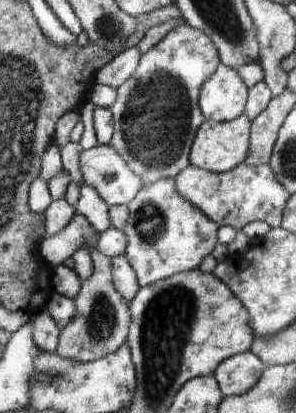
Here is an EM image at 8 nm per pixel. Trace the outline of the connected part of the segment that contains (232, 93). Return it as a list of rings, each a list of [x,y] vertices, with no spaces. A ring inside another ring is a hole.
[[[223,63],[202,87],[200,106],[207,120],[228,122],[246,113],[249,90],[241,74]]]

